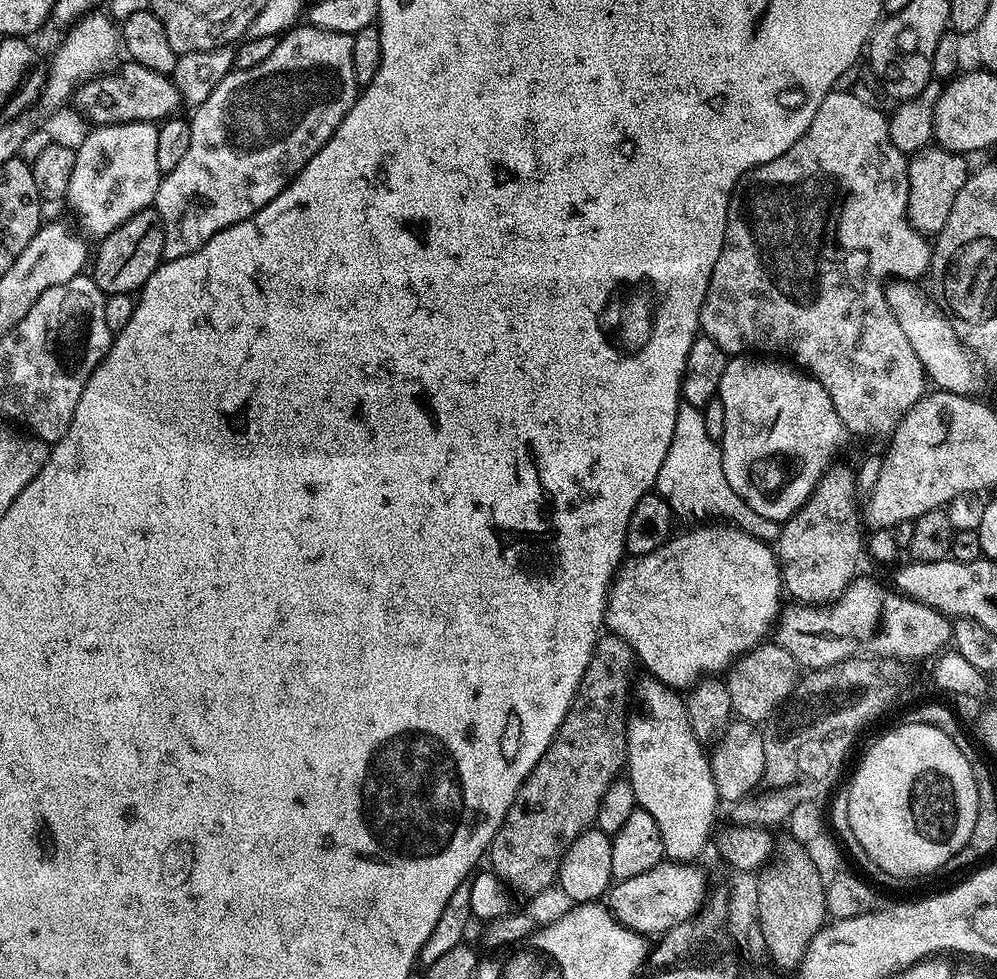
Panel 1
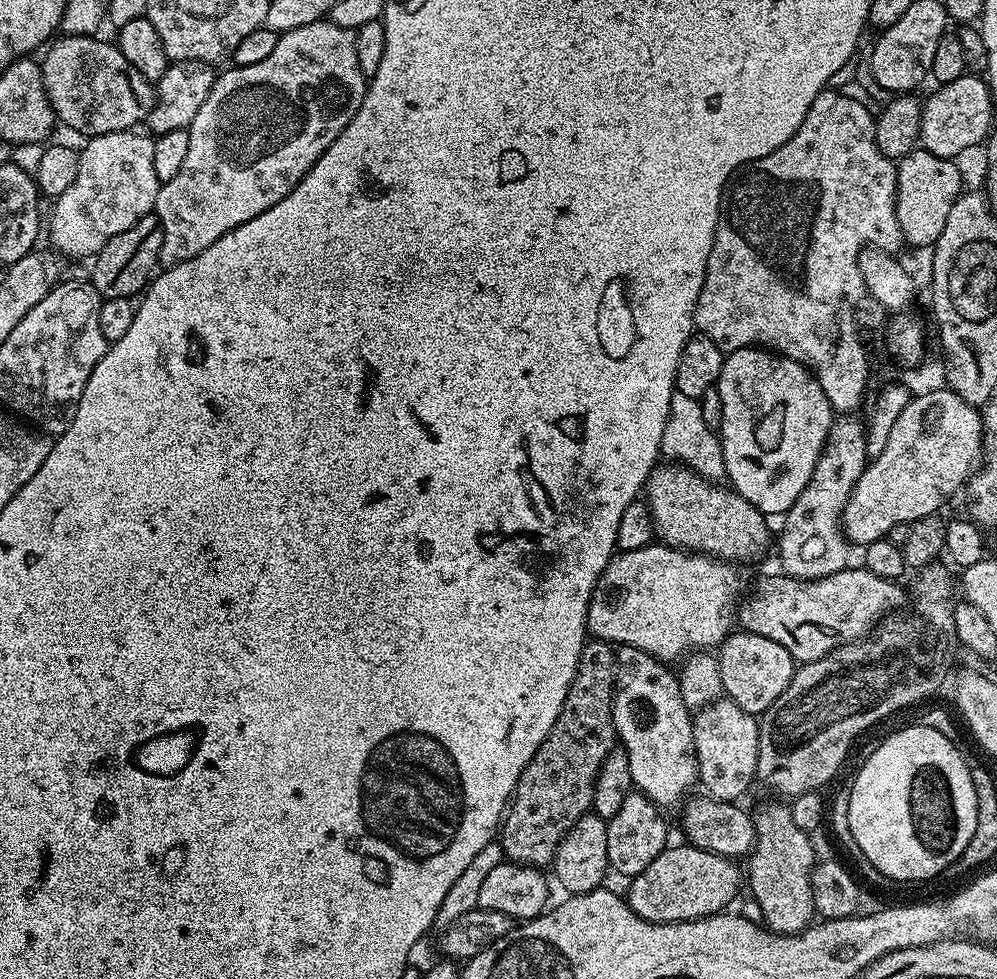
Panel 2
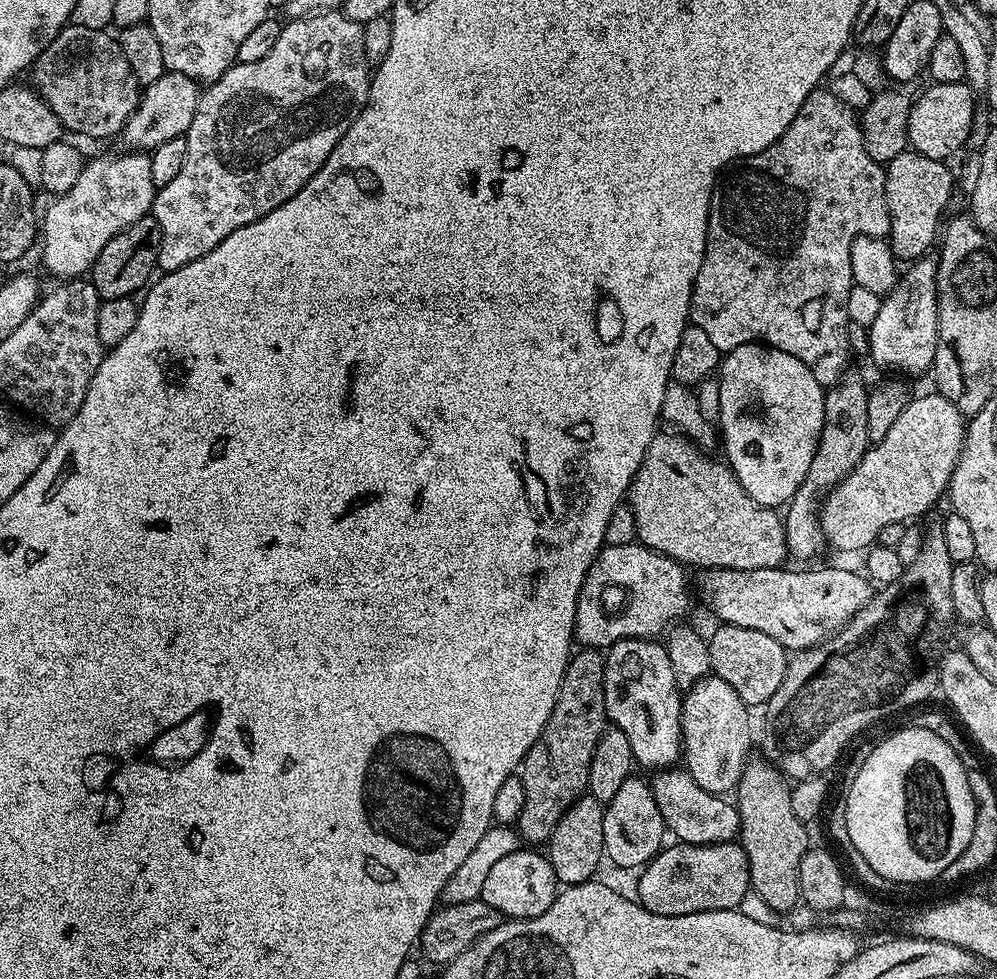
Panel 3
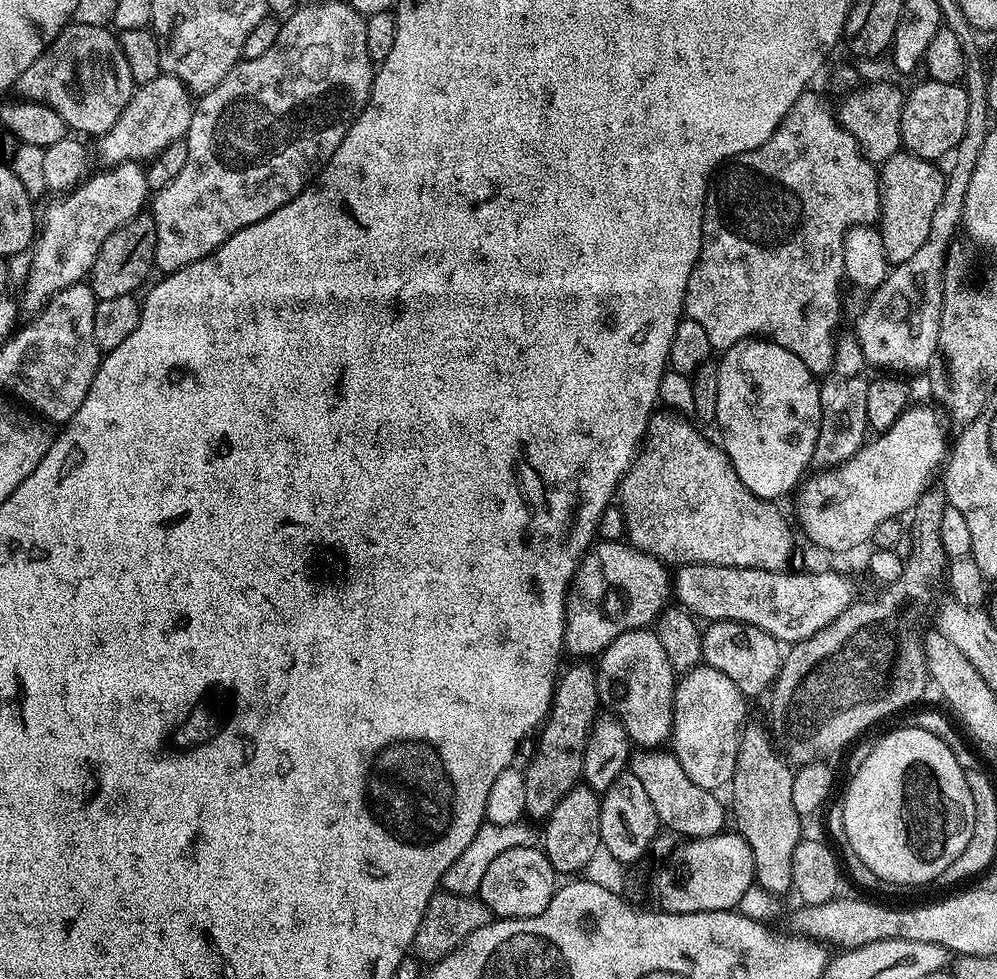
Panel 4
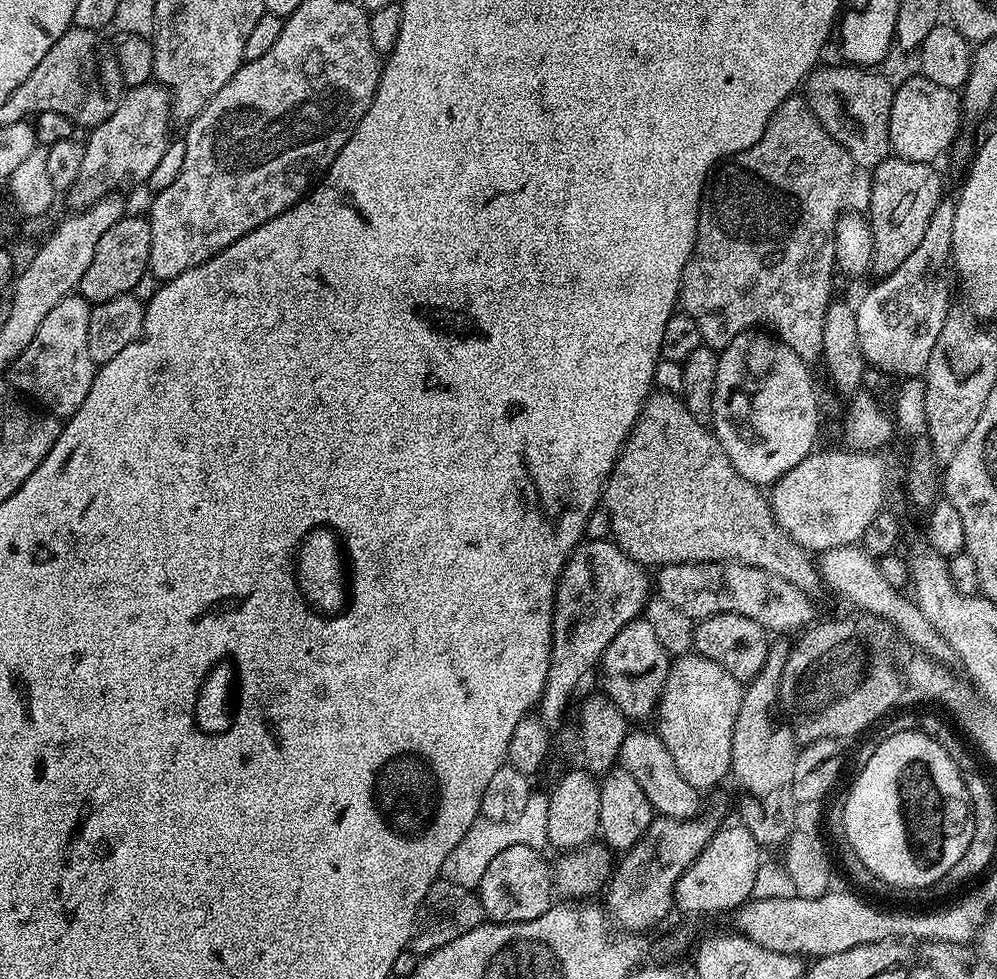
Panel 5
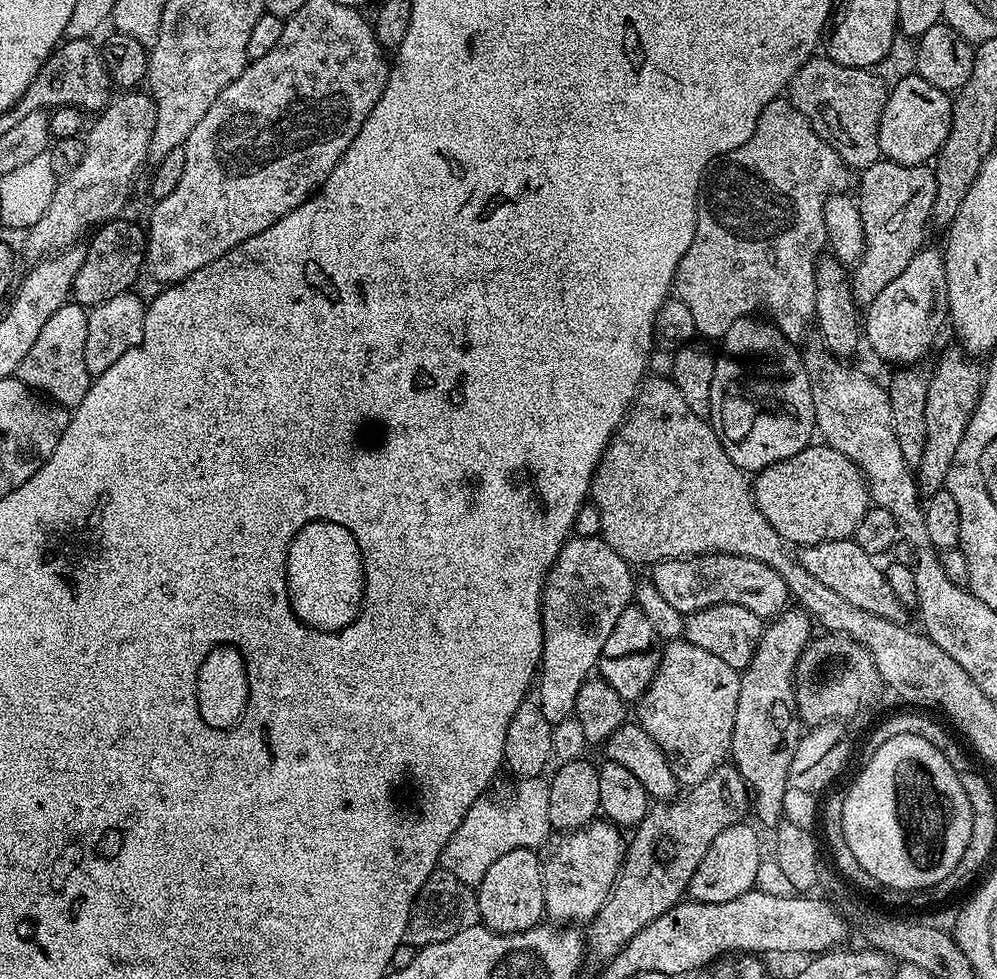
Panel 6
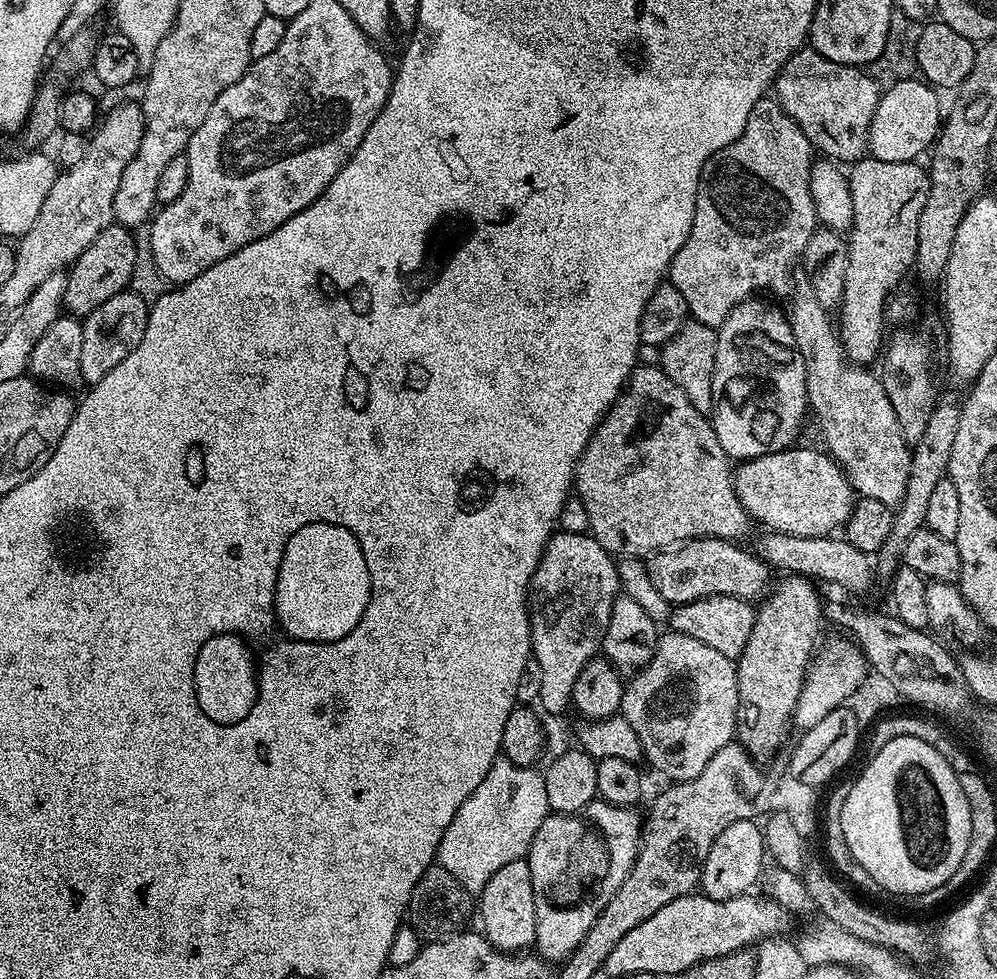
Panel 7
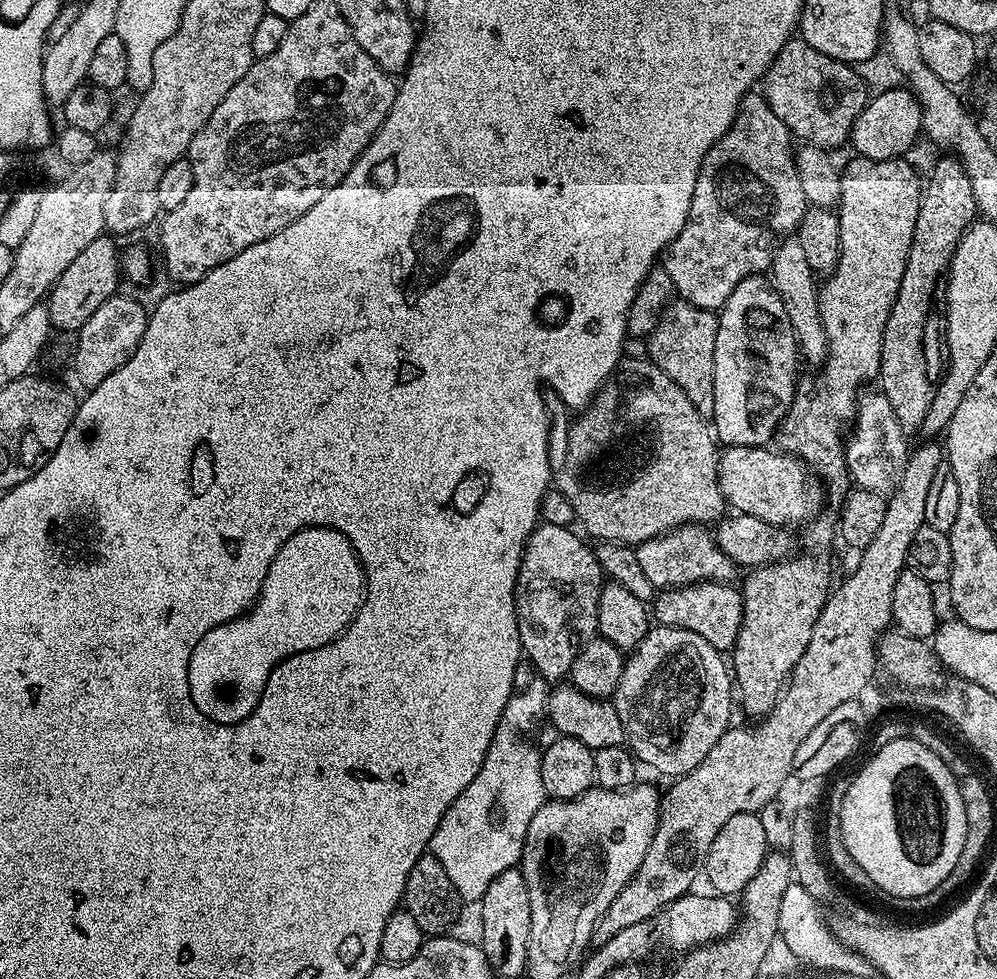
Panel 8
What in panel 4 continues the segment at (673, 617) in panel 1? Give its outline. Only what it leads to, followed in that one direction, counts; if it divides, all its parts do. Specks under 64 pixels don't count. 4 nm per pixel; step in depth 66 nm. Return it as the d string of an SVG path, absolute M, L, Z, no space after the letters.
M627 542L593 543L580 557L564 600L564 652L572 658L599 657L618 634L649 627L669 600L670 572L663 562Z

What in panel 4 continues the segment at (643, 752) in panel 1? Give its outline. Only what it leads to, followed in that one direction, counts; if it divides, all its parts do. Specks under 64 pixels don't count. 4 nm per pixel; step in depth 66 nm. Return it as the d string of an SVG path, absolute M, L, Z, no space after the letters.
M651 627L635 628L626 634L618 634L610 646L598 657L598 675L596 685L601 705L613 716L617 716L626 726L626 734L633 745L644 750L656 750L660 744L672 734L672 699L678 676L670 666L670 658L666 658L666 650L662 650L662 642L658 642L655 631Z

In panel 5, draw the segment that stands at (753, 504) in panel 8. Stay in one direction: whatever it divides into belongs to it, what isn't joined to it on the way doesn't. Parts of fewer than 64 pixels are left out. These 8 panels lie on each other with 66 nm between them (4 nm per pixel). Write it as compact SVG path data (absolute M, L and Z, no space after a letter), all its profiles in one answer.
M832 448L829 452L812 451L794 466L794 470L786 470L786 474L782 474L782 478L770 488L772 513L778 526L782 526L787 536L809 554L834 550L838 546L859 545L862 534L866 534L866 526L870 526L870 521L886 508L884 495L888 492L888 464L880 457L883 455L879 451L858 452L840 448Z

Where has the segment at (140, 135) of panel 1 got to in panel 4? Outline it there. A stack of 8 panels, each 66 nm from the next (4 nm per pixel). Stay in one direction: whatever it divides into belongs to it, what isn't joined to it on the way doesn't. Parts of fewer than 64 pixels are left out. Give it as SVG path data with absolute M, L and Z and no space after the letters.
M129 162L127 164L117 164L104 171L108 172L100 172L97 176L95 176L95 174L89 175L79 188L67 193L63 198L57 199L60 201L49 210L48 217L46 217L45 220L43 217L42 227L39 229L38 235L34 241L34 247L30 252L30 257L32 256L32 265L29 266L28 277L24 280L24 304L22 300L22 308L23 311L25 308L28 314L35 314L42 311L50 302L50 298L54 298L54 294L58 294L58 290L66 290L66 286L81 283L81 281L91 273L92 267L94 266L94 258L98 258L98 250L102 246L102 242L106 242L106 238L110 238L110 234L114 234L114 230L118 230L124 224L129 224L134 217L145 211L146 201L149 199L150 193L148 191L148 183L146 182L146 171L139 163Z

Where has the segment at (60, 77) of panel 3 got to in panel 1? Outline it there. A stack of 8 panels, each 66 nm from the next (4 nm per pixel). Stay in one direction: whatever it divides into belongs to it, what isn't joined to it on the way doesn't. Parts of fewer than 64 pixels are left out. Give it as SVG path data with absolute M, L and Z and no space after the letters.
M124 62L120 68L120 76L97 74L83 81L71 97L71 107L77 110L89 125L129 124L135 120L163 122L173 115L176 106L181 103L180 95L168 76L158 74L154 70L146 70L146 66Z

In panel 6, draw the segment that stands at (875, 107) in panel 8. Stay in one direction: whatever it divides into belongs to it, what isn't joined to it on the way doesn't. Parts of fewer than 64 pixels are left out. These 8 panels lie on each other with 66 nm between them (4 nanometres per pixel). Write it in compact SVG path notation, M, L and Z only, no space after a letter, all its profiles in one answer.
M915 74L891 85L888 101L882 110L882 122L878 126L881 157L902 166L927 165L950 134L952 102L949 93L938 90L938 86L930 86L930 82Z

